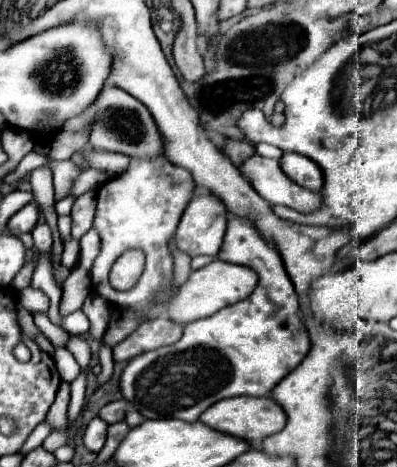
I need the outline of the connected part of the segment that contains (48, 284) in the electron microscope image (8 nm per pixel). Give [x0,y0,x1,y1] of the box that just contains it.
[31,254,61,320]

